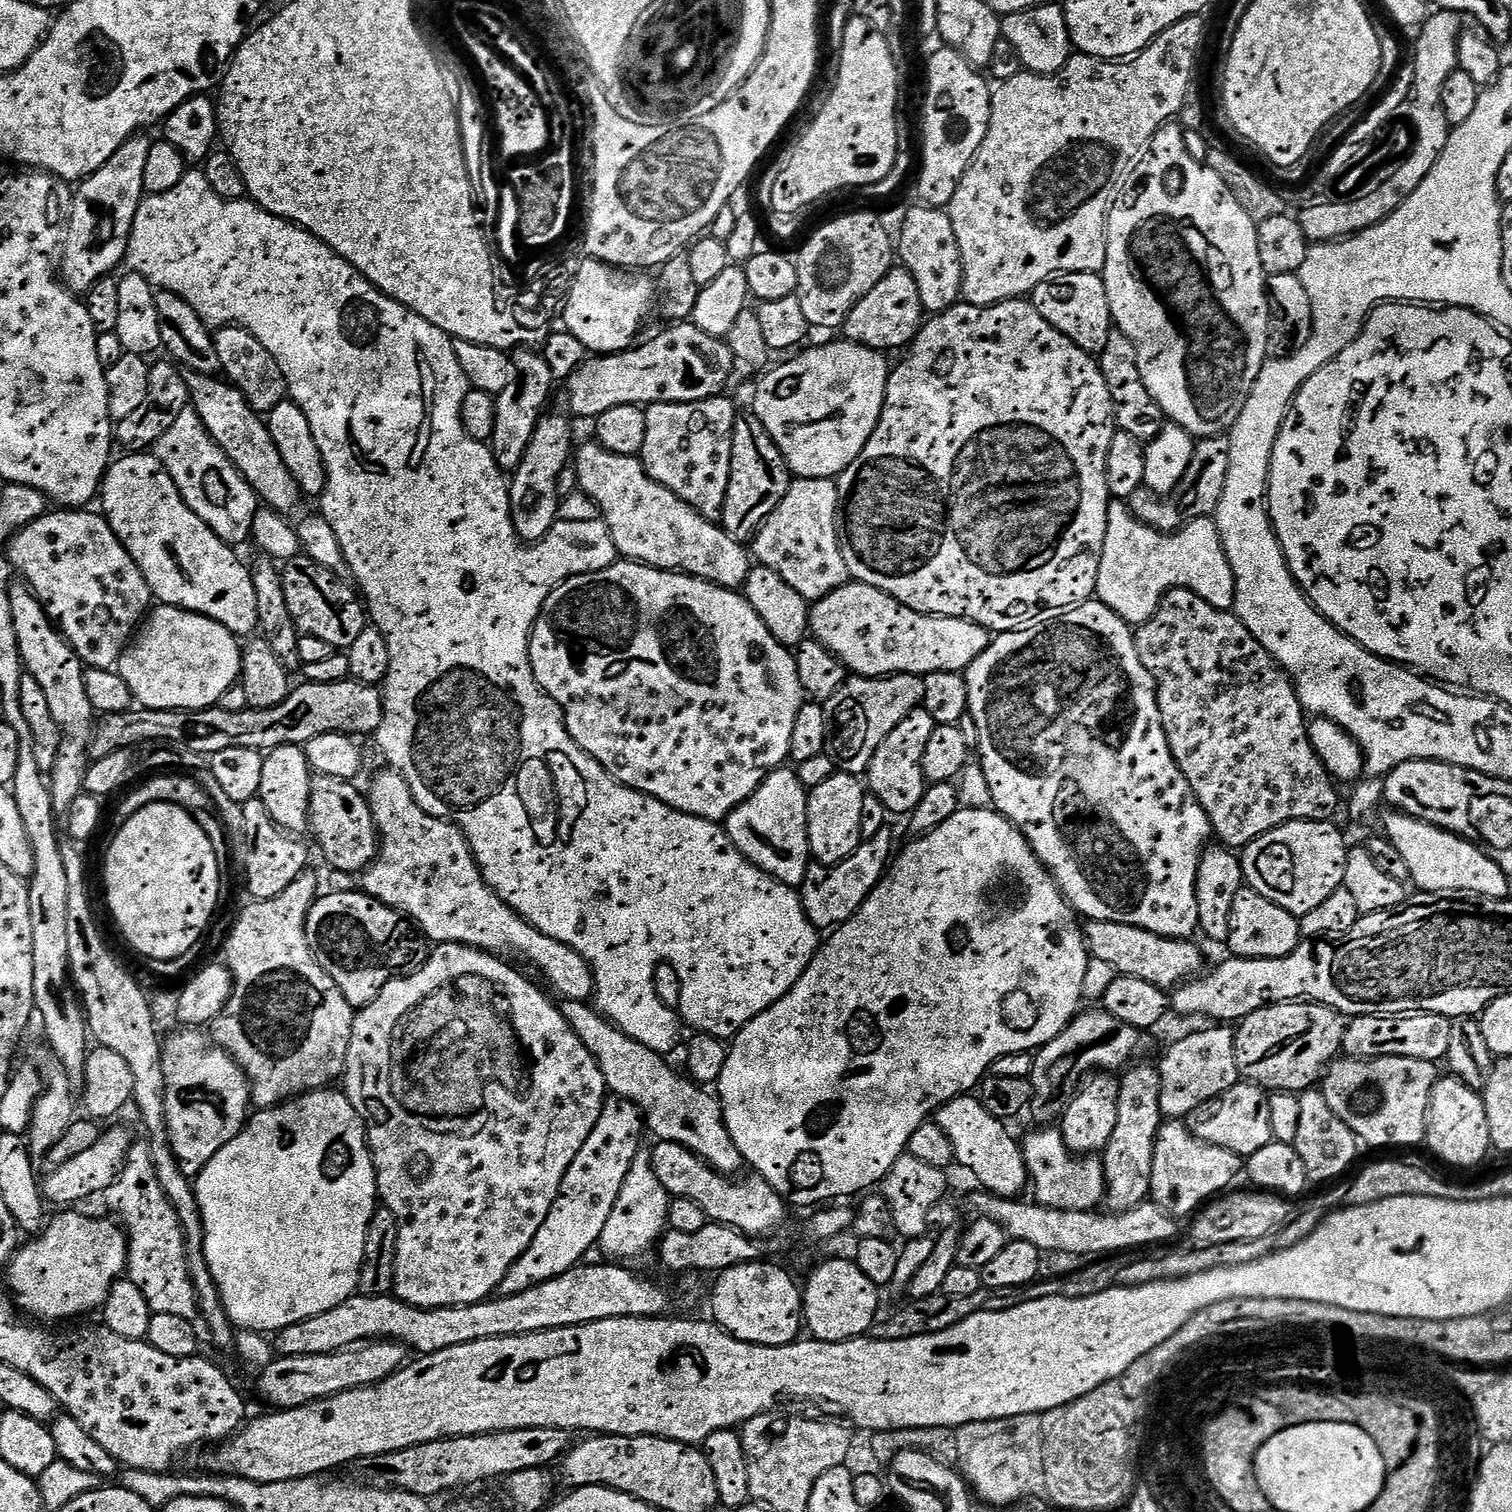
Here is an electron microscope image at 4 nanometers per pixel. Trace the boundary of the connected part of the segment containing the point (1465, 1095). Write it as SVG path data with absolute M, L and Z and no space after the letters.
M1448 1074L1437 1079L1432 1088L1432 1101L1428 1107L1428 1130L1426 1133L1427 1147L1432 1147L1436 1156L1441 1156L1448 1164L1457 1164L1460 1168L1472 1168L1487 1158L1492 1148L1490 1142L1490 1126L1486 1126L1486 1110L1484 1097L1477 1089L1466 1086L1457 1076Z

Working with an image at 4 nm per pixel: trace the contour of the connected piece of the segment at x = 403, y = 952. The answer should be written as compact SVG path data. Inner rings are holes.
M363 890L332 892L329 896L321 895L308 911L306 930L316 961L324 967L326 974L330 974L330 978L334 978L346 1002L350 1002L354 1010L362 1009L370 1002L374 1002L374 998L382 994L382 990L391 980L417 972L427 962L430 951L429 941L407 916L394 908L387 908L381 900L377 900Z

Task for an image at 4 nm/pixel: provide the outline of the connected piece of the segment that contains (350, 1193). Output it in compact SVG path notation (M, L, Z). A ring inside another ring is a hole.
M343 1091L306 1092L275 1108L257 1111L241 1128L240 1133L230 1138L230 1142L226 1142L226 1146L222 1146L222 1150L218 1150L218 1154L214 1154L210 1162L206 1162L206 1166L194 1178L194 1187L204 1223L202 1249L204 1260L207 1261L208 1269L218 1286L220 1300L228 1311L228 1318L237 1329L245 1332L275 1334L286 1326L294 1326L306 1318L326 1314L326 1310L334 1310L334 1306L342 1306L342 1302L357 1295L360 1271L364 1265L368 1227L378 1207L378 1193L376 1167L372 1161L372 1150L368 1146L366 1125Z

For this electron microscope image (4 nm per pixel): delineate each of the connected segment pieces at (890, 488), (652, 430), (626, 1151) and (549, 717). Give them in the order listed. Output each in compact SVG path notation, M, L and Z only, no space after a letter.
M1017 298L1015 300L1003 300L1001 304L991 304L989 308L980 308L976 304L961 302L955 304L950 310L933 315L921 327L920 333L912 341L907 349L904 361L891 369L888 377L888 389L884 399L884 409L880 415L880 425L874 430L874 434L866 442L862 454L838 477L840 489L840 515L838 523L842 529L840 545L842 554L846 558L848 575L853 581L869 584L886 594L890 594L900 604L905 604L910 610L921 612L927 616L953 616L963 620L972 620L976 624L988 629L989 633L999 634L1001 632L1017 632L1019 628L1031 625L1037 619L1039 612L1051 613L1053 610L1067 610L1075 604L1083 604L1084 601L1096 596L1096 583L1098 582L1098 566L1102 562L1102 546L1106 542L1106 522L1108 521L1108 505L1110 497L1106 486L1106 458L1110 454L1110 444L1114 442L1116 433L1116 411L1110 394L1110 386L1106 382L1104 372L1100 369L1100 361L1093 353L1082 350L1066 334L1054 330L1042 314L1027 299Z
M727 395L711 396L705 400L698 402L686 402L685 404L649 404L646 408L646 442L640 451L640 461L644 463L644 468L648 472L648 476L654 482L658 482L662 486L666 486L675 496L682 498L691 508L696 508L708 520L719 521L724 510L724 499L726 498L726 490L730 482L730 466L732 465L732 439L734 438L734 426L736 425L736 417L738 409L732 400L727 400Z
M609 1095L590 1138L582 1142L582 1150L578 1150L574 1162L570 1162L570 1170L566 1170L566 1178L562 1178L558 1199L553 1202L546 1222L542 1222L542 1230L534 1234L534 1242L530 1242L522 1258L506 1270L499 1295L522 1294L522 1290L550 1282L550 1278L558 1278L558 1274L566 1274L566 1270L575 1268L591 1248L599 1245L602 1230L610 1219L610 1210L614 1210L614 1202L618 1202L622 1182L626 1182L634 1158L642 1151L643 1144L640 1143L644 1136L646 1121L639 1106L621 1096Z
M200 170L188 171L182 178L182 182L178 182L178 186L174 186L174 190L166 190L166 194L145 195L144 199L141 200L138 206L138 214L134 216L134 226L132 227L130 242L128 243L126 264L131 271L142 274L142 278L150 281L153 288L165 292L173 292L178 294L178 298L186 298L186 302L190 302L190 306L194 306L194 310L198 310L198 314L208 323L209 328L213 330L231 328L233 326L244 328L250 334L254 334L254 338L258 338L258 342L262 342L262 346L266 346L266 350L270 350L270 354L274 354L274 362L278 362L278 370L282 370L284 380L288 384L288 396L306 414L306 418L310 422L310 428L314 430L314 438L318 442L318 450L322 454L324 465L328 471L328 485L323 496L319 497L318 500L318 504L320 504L320 508L318 508L319 515L323 516L326 522L330 524L331 529L334 530L334 533L336 533L342 552L345 554L345 558L352 570L352 578L358 585L359 593L366 601L367 615L370 617L371 623L382 633L390 646L390 670L388 671L388 677L382 685L384 693L384 721L378 733L380 748L384 751L385 758L392 763L389 765L399 772L404 777L404 781L410 786L410 790L416 799L416 805L419 808L426 810L430 816L437 816L440 820L450 820L464 830L464 835L468 838L468 845L472 848L472 853L481 874L484 876L484 881L525 922L534 925L542 934L546 934L550 938L570 946L575 952L582 954L582 958L588 960L596 979L596 994L594 997L596 1011L601 1012L611 1024L615 1024L616 1027L622 1029L627 1036L642 1042L642 1046L664 1054L667 1053L666 1050L668 1048L668 1016L670 1016L670 1010L662 1003L654 990L654 970L659 964L672 964L674 970L678 970L678 978L682 982L682 1002L678 1009L679 1015L684 1015L685 1022L692 1027L692 1030L705 1032L725 1042L731 1041L736 1033L741 1032L751 1020L758 1018L758 1014L762 1014L767 1008L774 1006L774 1002L781 1000L794 986L794 982L798 982L798 978L802 978L806 966L810 966L810 962L816 957L816 952L820 949L822 943L821 929L815 928L808 921L808 912L804 908L804 903L800 901L799 891L791 888L789 884L783 884L780 880L775 880L770 874L766 874L761 868L751 864L740 853L738 846L734 846L734 842L728 837L727 831L717 821L707 820L705 816L691 816L685 812L679 812L670 806L666 806L666 802L656 800L653 796L644 796L638 790L627 788L625 784L619 784L593 756L586 754L586 750L582 750L578 746L578 742L574 742L574 738L569 734L568 727L564 721L564 712L540 689L540 683L534 678L528 647L532 641L532 627L535 626L536 619L540 616L540 611L546 602L546 598L550 598L552 591L564 580L576 577L578 574L597 572L598 570L609 568L610 565L617 563L620 555L614 546L613 536L610 534L609 528L604 525L603 519L600 519L600 505L594 503L589 495L579 490L567 493L561 499L559 519L557 519L555 526L550 530L550 534L546 534L546 538L542 538L538 543L531 546L525 546L522 543L520 535L514 530L512 503L508 493L509 481L506 479L505 473L498 466L496 459L492 457L491 447L485 441L470 438L470 434L466 434L466 430L462 426L462 404L466 394L470 391L470 385L466 374L462 374L462 366L458 366L458 354L454 354L452 337L446 335L442 330L438 330L438 326L426 322L426 318L422 318L417 312L412 312L404 304L399 304L397 300L391 300L383 292L379 292L356 267L350 262L346 262L346 258L342 258L330 246L326 246L326 242L322 242L314 234L306 231L305 228L299 228L296 224L289 222L289 220L283 220L281 216L270 214L265 208L260 207L259 204L251 199L223 200L218 198L218 194L214 194L210 182L204 177L203 171Z

